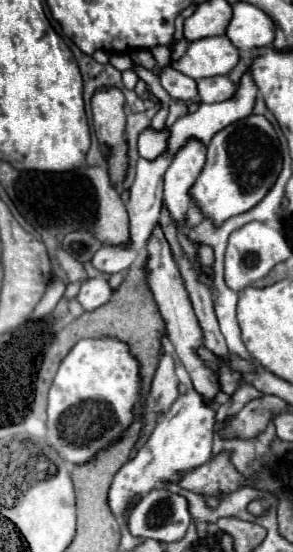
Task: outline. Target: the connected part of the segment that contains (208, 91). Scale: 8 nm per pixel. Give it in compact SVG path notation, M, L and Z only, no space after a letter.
M213 76L197 80L197 90L201 102L221 102L233 96L235 84L227 76Z

